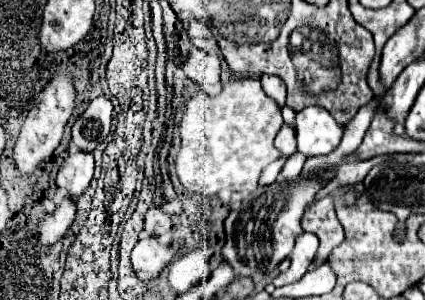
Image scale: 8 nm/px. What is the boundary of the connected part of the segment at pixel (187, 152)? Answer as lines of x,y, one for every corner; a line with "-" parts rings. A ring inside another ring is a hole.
234,79
228,81
220,93
210,95
200,89
188,103
186,113
180,121
180,137
182,147
176,157
176,173
180,183
194,193
212,197
222,189
228,191
254,191
258,187
258,179
262,169
276,161
280,153
274,149
274,137
282,127
280,107
264,93
260,79

